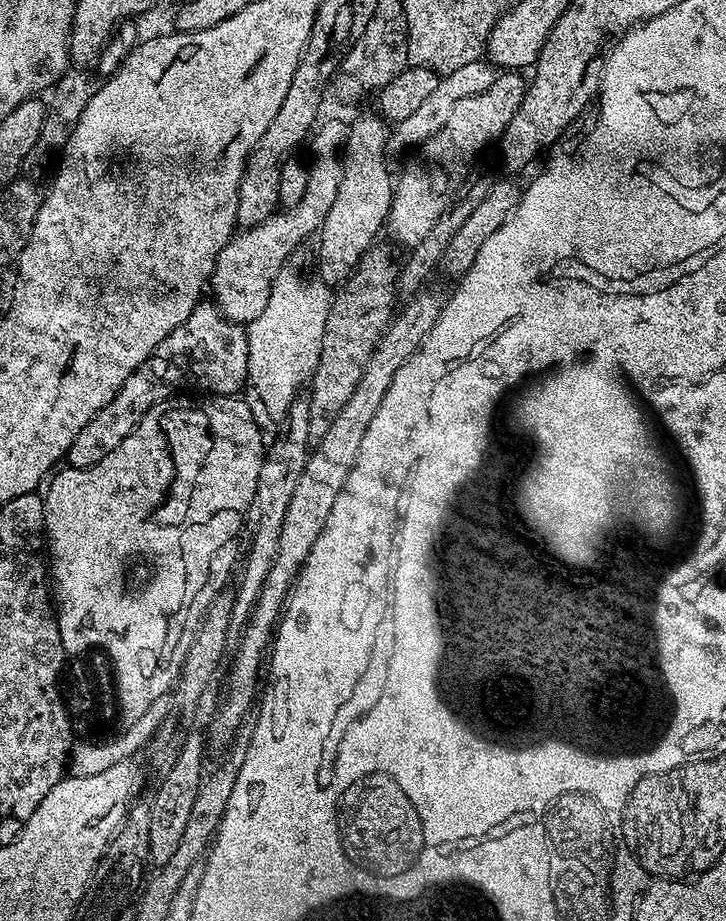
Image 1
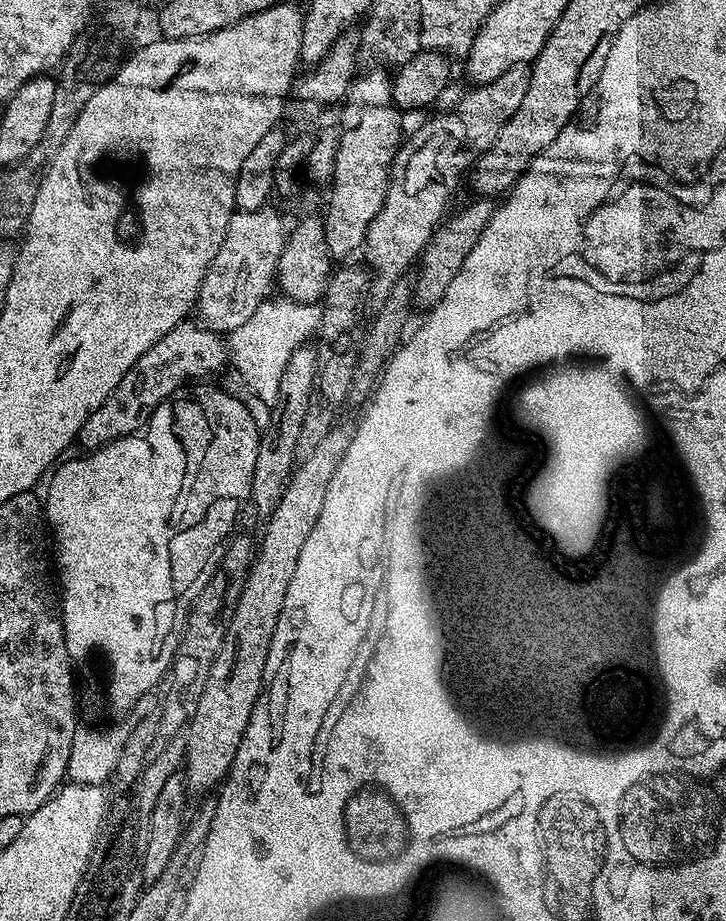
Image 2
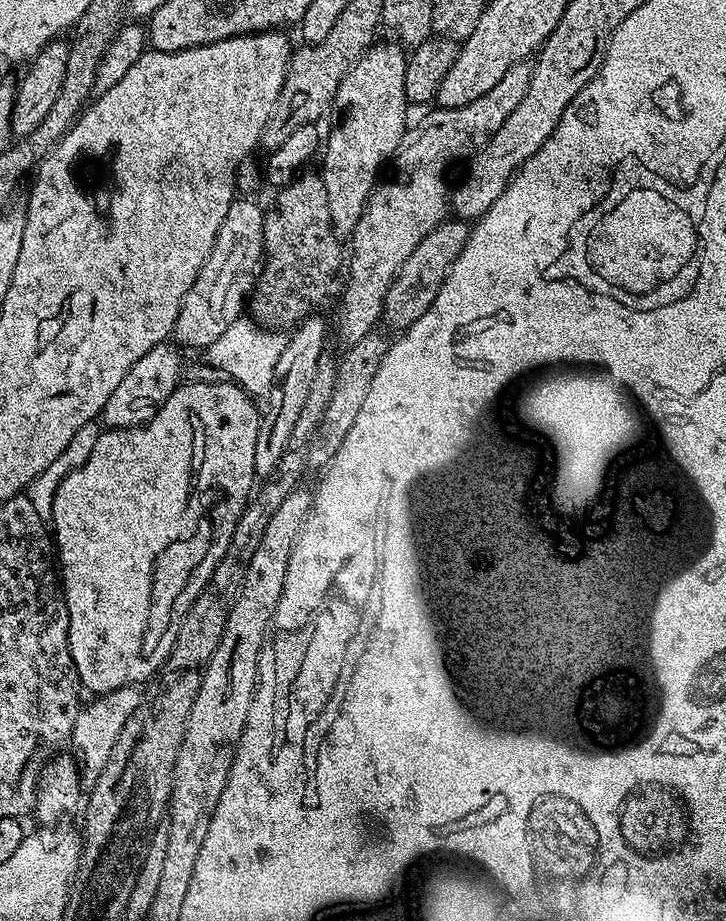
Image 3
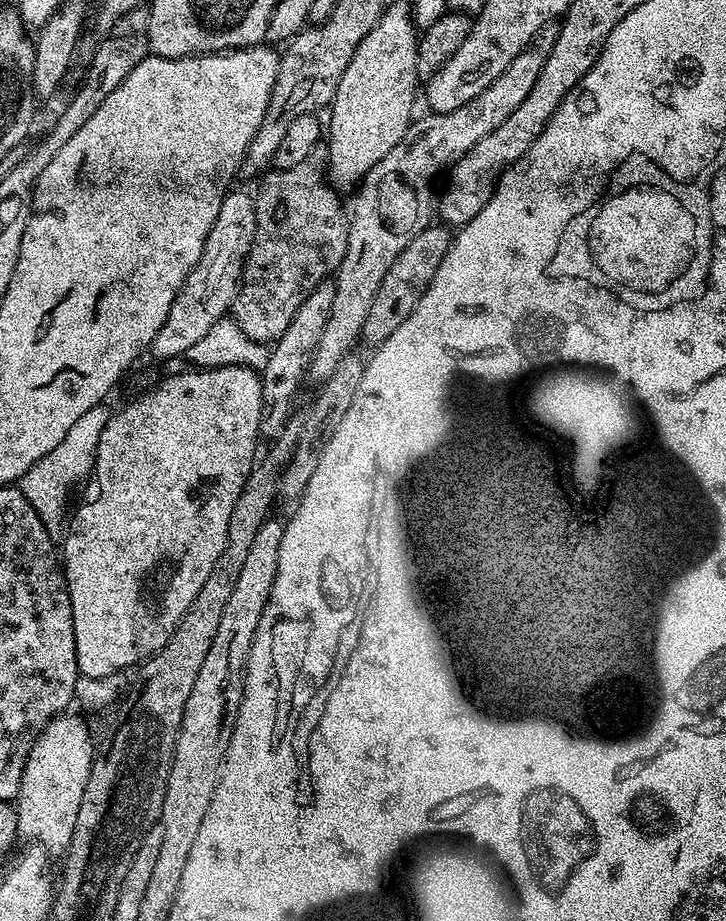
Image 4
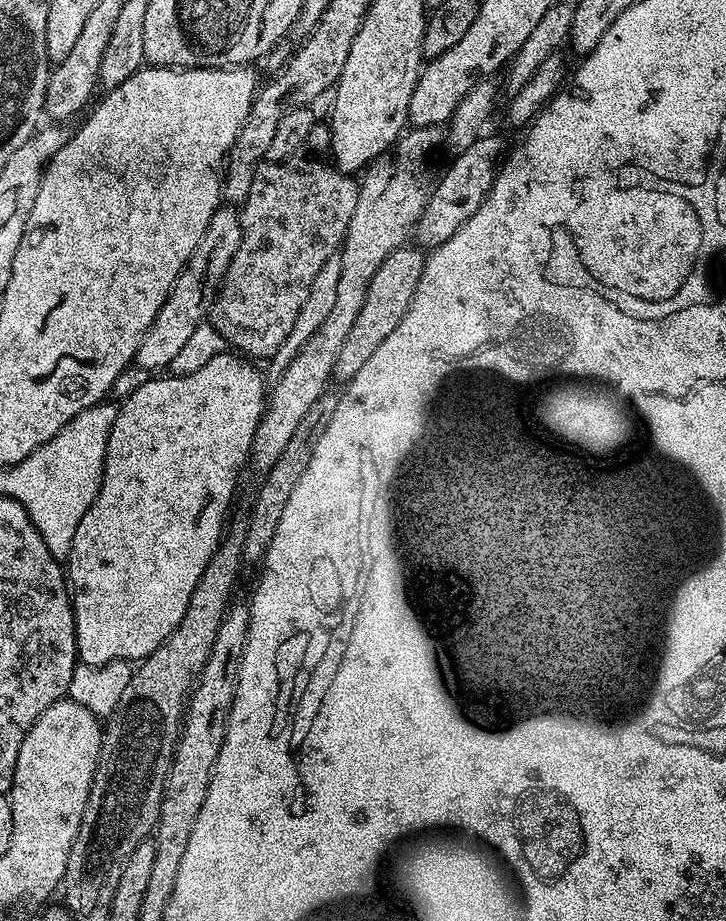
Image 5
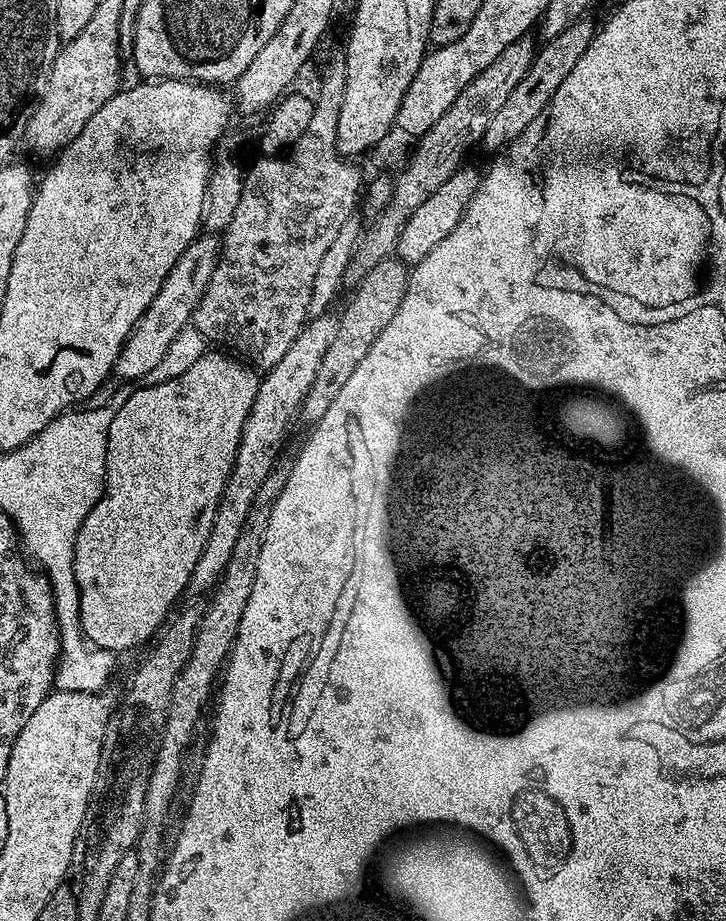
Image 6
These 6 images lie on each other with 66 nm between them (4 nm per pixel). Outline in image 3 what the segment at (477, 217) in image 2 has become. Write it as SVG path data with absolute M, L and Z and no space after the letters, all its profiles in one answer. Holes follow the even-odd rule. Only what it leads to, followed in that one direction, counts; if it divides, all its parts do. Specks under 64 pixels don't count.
M445 218L438 226L434 226L434 230L430 230L430 234L426 234L426 238L422 238L422 242L418 242L418 246L414 246L414 254L402 262L384 299L382 320L385 325L388 323L396 330L403 330L409 328L419 316L426 314L426 310L430 310L434 298L438 298L438 290L442 290L442 282L448 277L448 271L466 246L469 231L469 225L465 221Z

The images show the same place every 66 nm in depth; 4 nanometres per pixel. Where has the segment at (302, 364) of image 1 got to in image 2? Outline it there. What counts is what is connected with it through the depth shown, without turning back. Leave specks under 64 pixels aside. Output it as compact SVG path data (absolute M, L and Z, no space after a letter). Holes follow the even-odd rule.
M269 298L238 326L226 340L231 367L236 367L244 384L264 404L279 405L282 374L296 351L305 347L317 335L320 326L320 308L287 298Z

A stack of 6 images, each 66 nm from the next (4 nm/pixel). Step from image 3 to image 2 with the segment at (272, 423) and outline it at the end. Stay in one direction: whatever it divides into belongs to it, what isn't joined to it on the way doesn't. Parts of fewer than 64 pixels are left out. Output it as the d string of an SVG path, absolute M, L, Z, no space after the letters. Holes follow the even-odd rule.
M305 346L298 349L286 366L286 374L282 374L278 405L280 417L276 420L276 428L270 429L269 432L265 431L261 435L258 459L254 462L254 482L252 483L250 504L251 507L256 507L257 514L262 518L270 517L275 511L298 463L296 447L298 446L298 438L302 434L302 422L306 419L306 410L310 406L315 377L315 347Z

